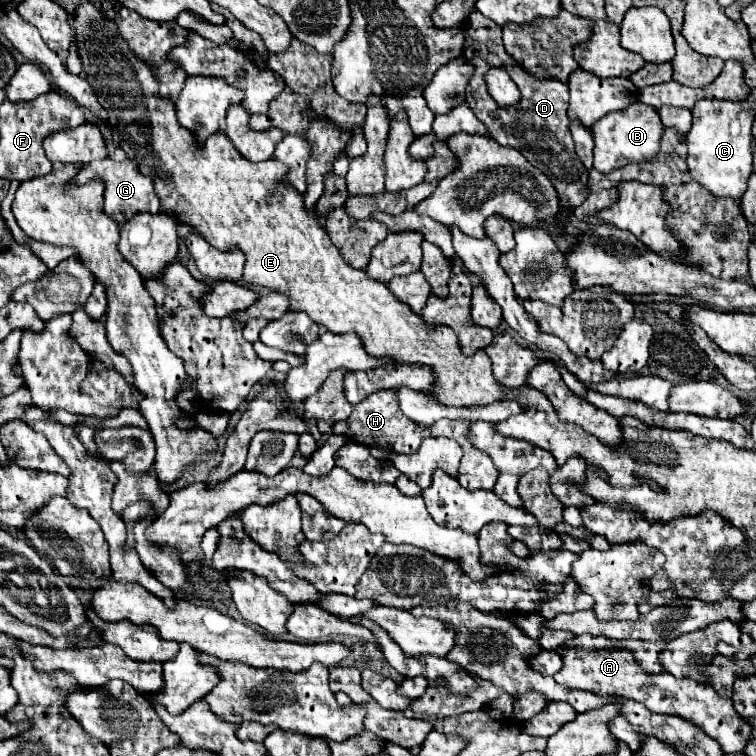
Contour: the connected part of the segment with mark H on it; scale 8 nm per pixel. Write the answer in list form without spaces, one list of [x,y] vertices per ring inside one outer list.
[[[381,389],[381,391],[373,393],[373,395],[369,395],[359,405],[355,405],[355,409],[353,409],[349,419],[335,423],[333,425],[333,433],[335,435],[345,435],[351,441],[367,445],[367,447],[383,447],[385,451],[395,451],[395,453],[411,455],[411,453],[415,453],[419,449],[419,443],[425,437],[439,437],[439,435],[451,437],[451,439],[459,441],[459,445],[463,449],[473,447],[467,441],[467,431],[465,431],[467,425],[469,425],[469,421],[451,421],[451,419],[441,419],[441,421],[437,421],[435,425],[429,425],[429,427],[413,423],[409,417],[405,417],[401,413],[399,403],[395,401],[395,389]]]

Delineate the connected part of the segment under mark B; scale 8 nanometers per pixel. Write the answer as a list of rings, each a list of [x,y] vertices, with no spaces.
[[[637,101],[623,111],[613,111],[605,115],[601,121],[597,121],[593,125],[593,135],[595,135],[595,165],[593,167],[597,171],[609,173],[629,163],[653,159],[657,155],[659,141],[663,135],[663,123],[655,107]]]

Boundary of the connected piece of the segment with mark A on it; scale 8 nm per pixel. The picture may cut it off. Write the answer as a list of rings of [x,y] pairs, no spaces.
[[[577,635],[565,641],[561,645],[561,659],[563,667],[553,675],[559,685],[591,691],[595,695],[609,697],[613,703],[621,697],[633,699],[643,703],[653,713],[669,713],[683,717],[701,727],[709,737],[719,741],[723,753],[739,753],[745,749],[751,727],[735,713],[731,699],[719,697],[715,689],[711,689],[711,685],[703,685],[693,679],[677,679],[667,671],[659,675],[649,675],[641,669],[629,649],[619,647],[615,639],[603,635]]]

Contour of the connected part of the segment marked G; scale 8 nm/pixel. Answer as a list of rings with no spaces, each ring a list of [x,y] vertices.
[[[99,159],[99,161],[91,161],[87,163],[87,167],[83,167],[83,171],[77,175],[79,183],[85,183],[93,177],[101,177],[105,181],[105,213],[109,217],[113,217],[117,223],[129,221],[133,215],[141,212],[150,212],[156,214],[161,205],[159,198],[154,191],[154,183],[151,185],[149,177],[141,175],[135,161],[125,159],[125,161],[113,161],[113,159]]]

